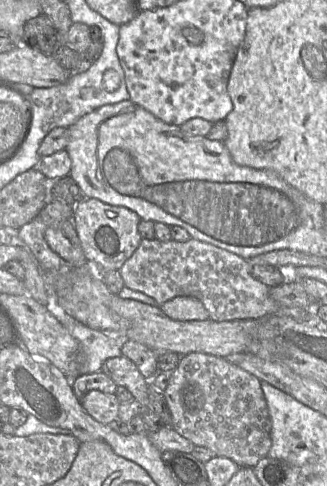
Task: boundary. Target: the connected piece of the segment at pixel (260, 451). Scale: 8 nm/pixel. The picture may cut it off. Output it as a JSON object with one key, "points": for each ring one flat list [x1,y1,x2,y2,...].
{"points":[[199,352,181,356,163,392,172,415,172,428,195,446,203,446,216,456,233,460,239,467,254,466,267,457,271,448,271,419,261,388,261,381,227,359]]}

